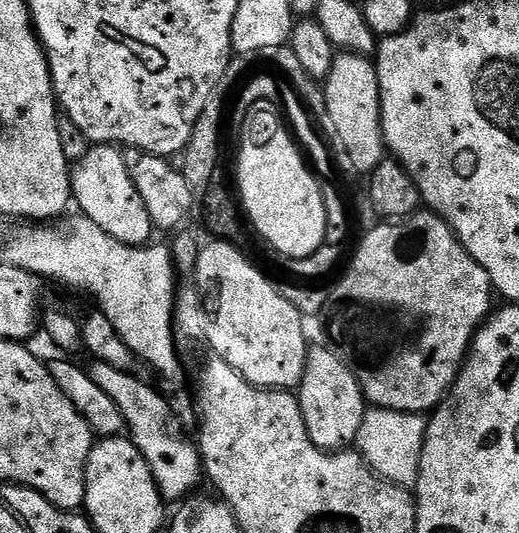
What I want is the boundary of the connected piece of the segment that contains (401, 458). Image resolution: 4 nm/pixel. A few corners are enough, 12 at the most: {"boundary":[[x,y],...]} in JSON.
{"boundary":[[365,409],[354,446],[401,488],[420,479],[424,414]]}

